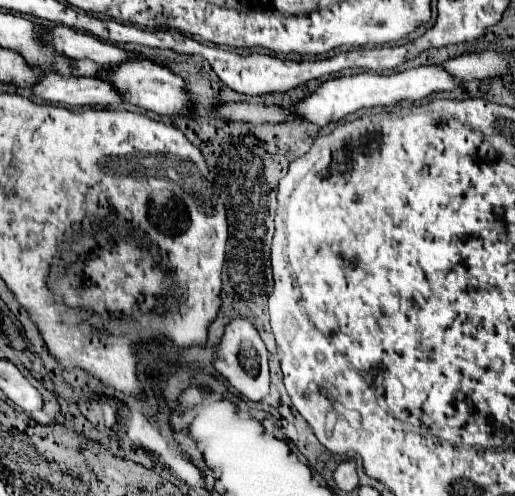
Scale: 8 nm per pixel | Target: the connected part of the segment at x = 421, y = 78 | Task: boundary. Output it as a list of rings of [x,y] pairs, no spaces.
[[[423,65],[415,67],[409,71],[401,73],[391,73],[391,75],[379,75],[379,73],[359,73],[359,75],[349,75],[349,77],[337,77],[331,81],[325,81],[315,93],[311,93],[307,99],[295,105],[295,111],[315,123],[315,125],[327,125],[343,119],[349,113],[355,113],[357,109],[363,107],[385,107],[385,105],[395,105],[399,101],[419,101],[427,97],[429,93],[439,93],[439,91],[455,91],[463,81],[453,79],[451,73],[447,73],[445,67],[441,65]]]

